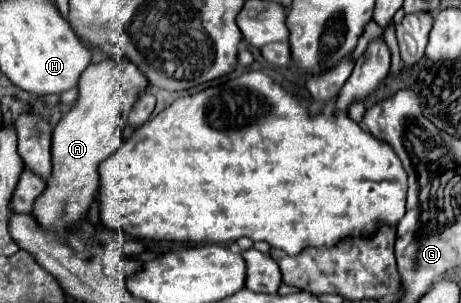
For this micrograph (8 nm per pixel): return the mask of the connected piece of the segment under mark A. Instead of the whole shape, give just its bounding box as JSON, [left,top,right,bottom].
[33,60,147,232]

